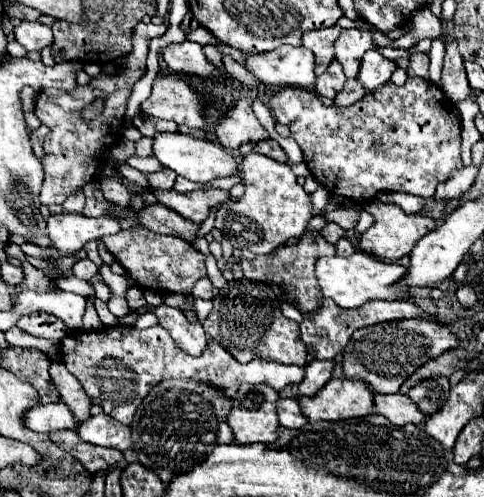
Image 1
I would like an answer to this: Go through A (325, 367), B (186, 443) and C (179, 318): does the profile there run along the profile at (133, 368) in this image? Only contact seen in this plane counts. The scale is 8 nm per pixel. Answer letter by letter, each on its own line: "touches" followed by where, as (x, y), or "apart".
A: touches (299, 381)
B: touches (180, 377)
C: touches (180, 348)

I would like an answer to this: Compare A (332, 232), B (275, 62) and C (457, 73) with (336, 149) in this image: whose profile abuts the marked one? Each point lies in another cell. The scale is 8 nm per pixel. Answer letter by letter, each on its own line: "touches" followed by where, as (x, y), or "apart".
A: apart
B: touches (297, 86)
C: touches (447, 96)

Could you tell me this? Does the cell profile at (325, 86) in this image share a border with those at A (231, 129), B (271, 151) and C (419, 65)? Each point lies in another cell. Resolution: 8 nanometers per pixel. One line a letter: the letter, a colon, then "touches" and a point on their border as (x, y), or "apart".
A: apart
B: apart
C: apart

